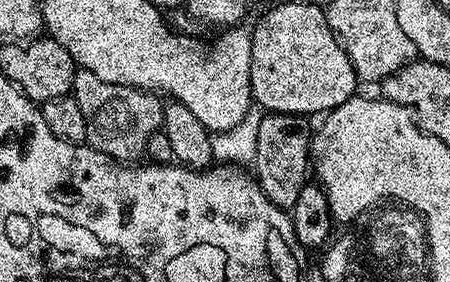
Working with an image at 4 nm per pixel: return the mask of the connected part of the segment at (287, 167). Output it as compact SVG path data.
M274 111L262 114L259 121L259 141L255 141L255 157L251 167L255 172L257 184L276 207L292 209L310 178L311 127L305 123L308 122L302 116Z

